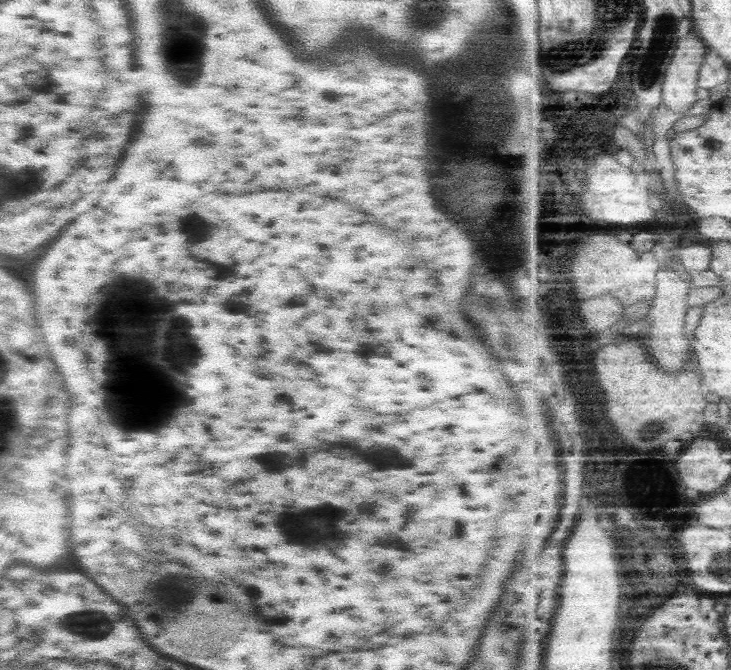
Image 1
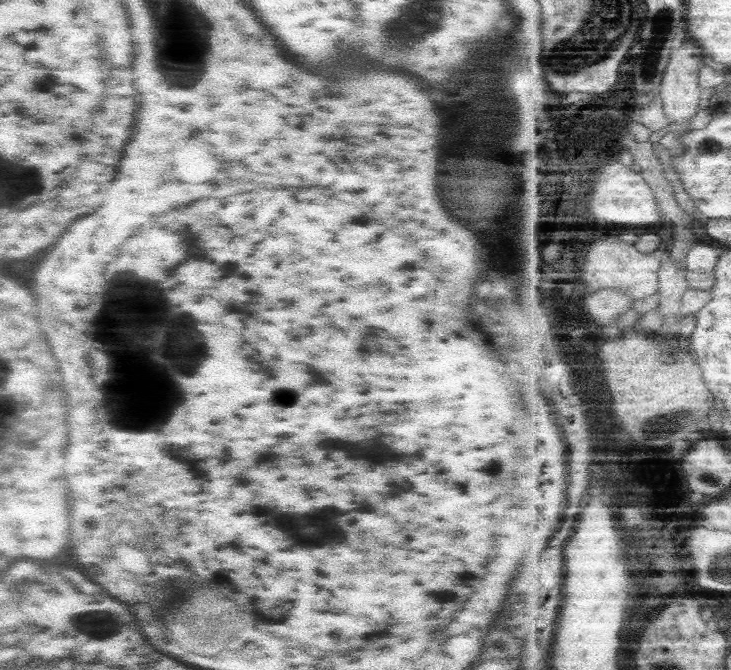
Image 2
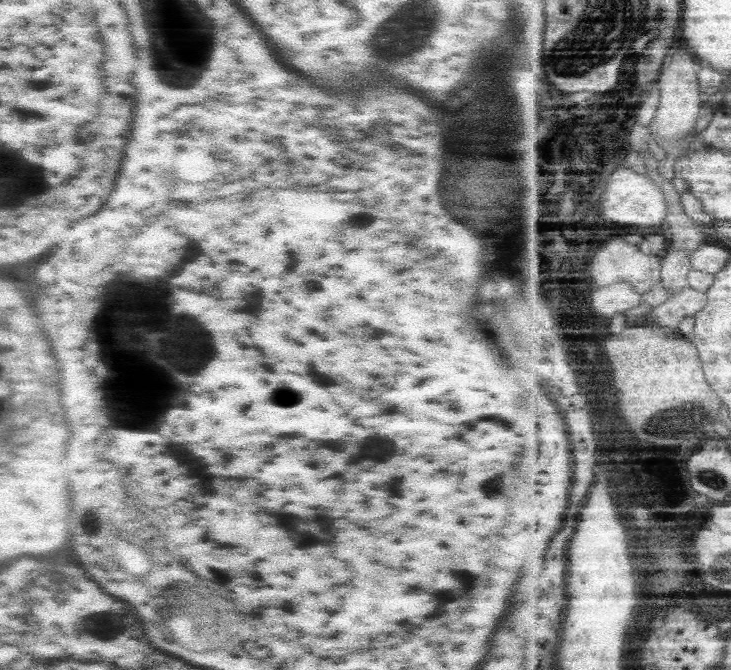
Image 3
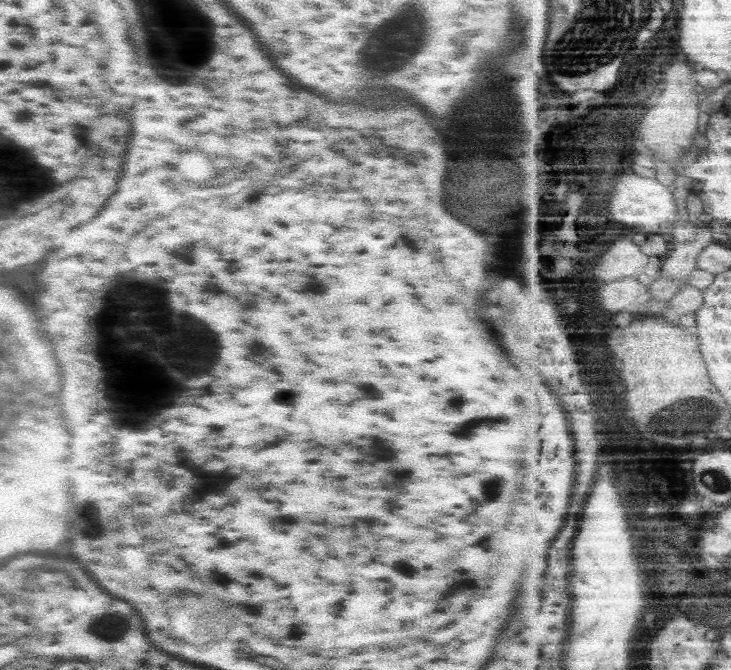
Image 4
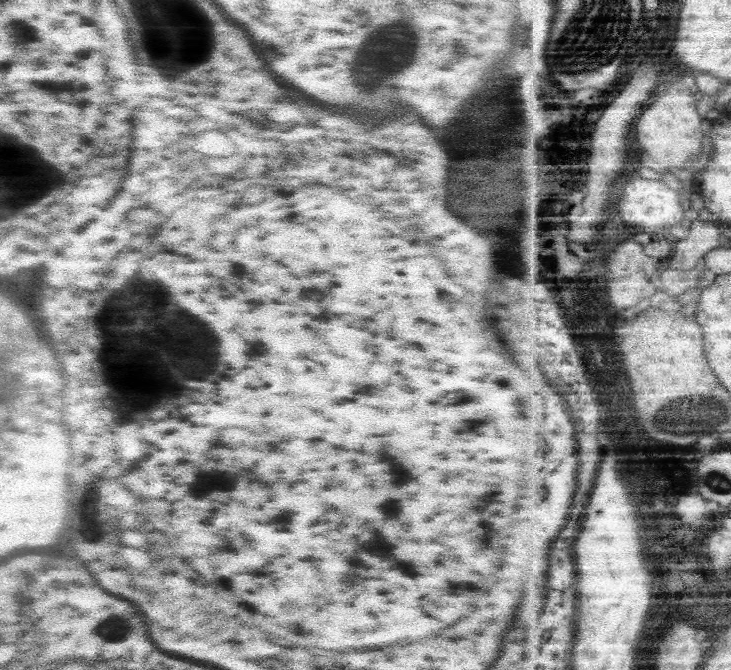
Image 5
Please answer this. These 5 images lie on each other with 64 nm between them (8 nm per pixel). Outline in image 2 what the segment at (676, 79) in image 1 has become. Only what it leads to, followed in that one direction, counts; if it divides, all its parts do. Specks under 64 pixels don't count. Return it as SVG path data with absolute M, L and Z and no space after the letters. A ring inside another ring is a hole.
M687 38L672 53L663 80L661 80L659 94L662 99L663 112L665 112L665 118L667 118L667 126L665 128L678 136L690 128L687 128L687 126L675 126L675 128L671 128L670 124L679 125L688 121L689 125L690 118L695 116L697 111L700 110L699 100L704 96L704 90L700 85L700 70L704 67L704 57L705 52L697 45L697 41Z

